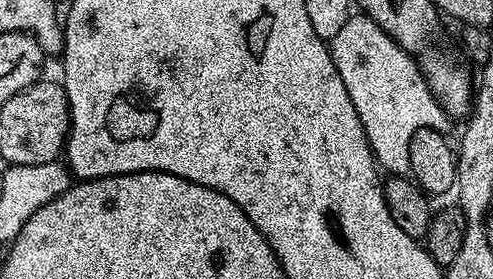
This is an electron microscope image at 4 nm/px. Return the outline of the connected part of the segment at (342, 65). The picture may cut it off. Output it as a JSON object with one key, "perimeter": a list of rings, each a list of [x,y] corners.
{"perimeter":[[[366,16],[350,17],[329,41],[329,49],[337,72],[341,72],[345,92],[349,92],[353,108],[357,108],[357,116],[361,116],[376,163],[388,175],[406,175],[411,169],[410,142],[416,130],[429,128],[443,132],[449,123],[449,116],[433,96],[423,69],[412,55],[406,54],[372,18]]]}

